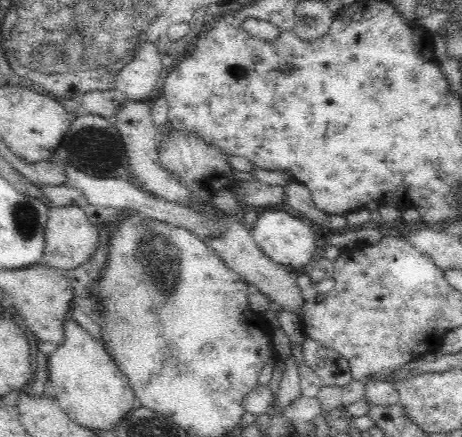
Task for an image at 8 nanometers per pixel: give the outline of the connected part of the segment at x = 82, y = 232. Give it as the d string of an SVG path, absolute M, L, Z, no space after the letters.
M78 206L50 207L45 232L46 244L43 248L44 264L54 269L73 270L94 258L99 245L96 226Z

